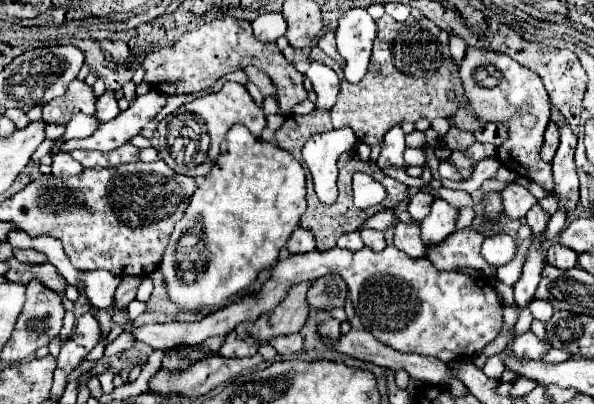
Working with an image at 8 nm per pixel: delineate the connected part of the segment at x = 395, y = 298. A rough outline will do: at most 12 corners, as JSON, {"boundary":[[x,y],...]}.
{"boundary":[[389,245],[291,255],[201,321],[145,325],[159,351],[229,335],[293,285],[347,283],[401,353],[469,359],[503,329],[485,277]]}

